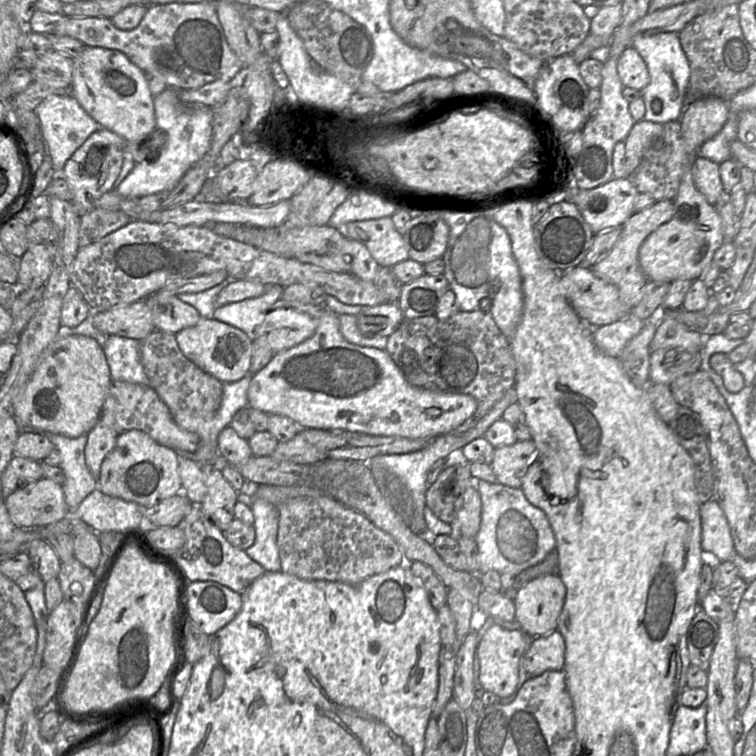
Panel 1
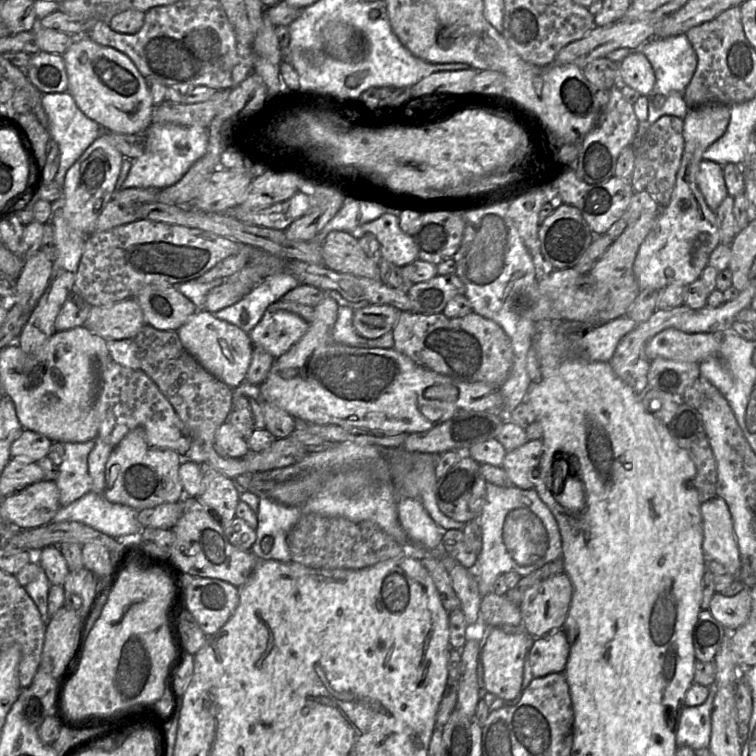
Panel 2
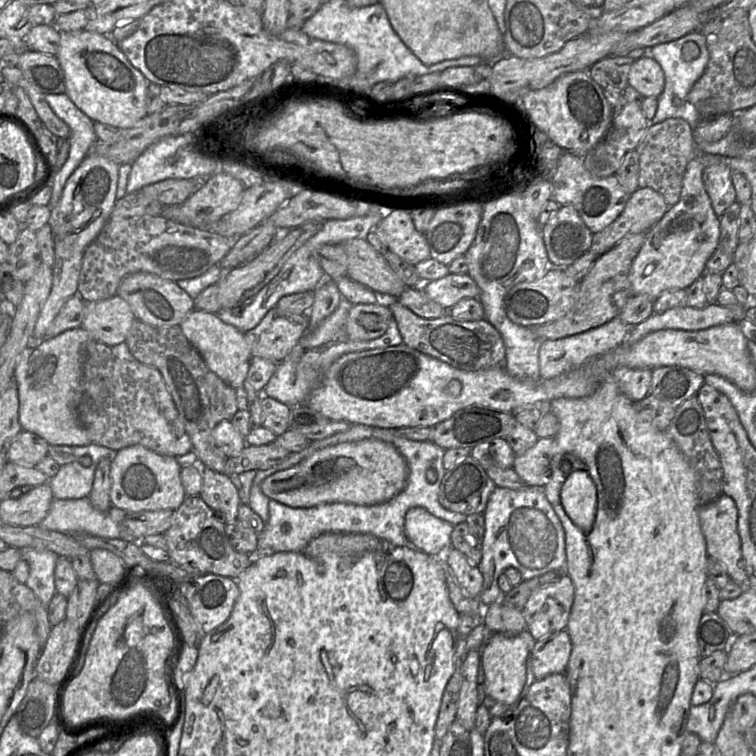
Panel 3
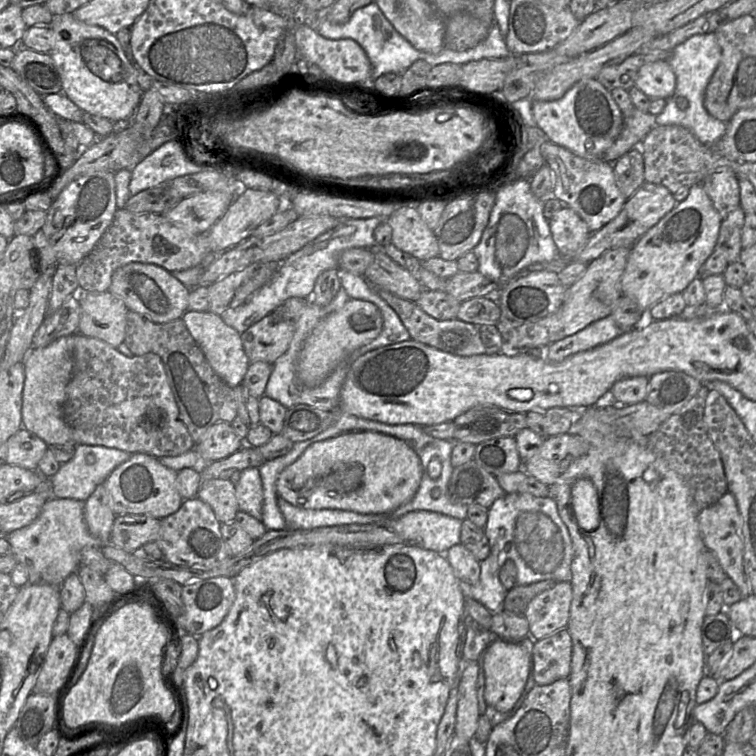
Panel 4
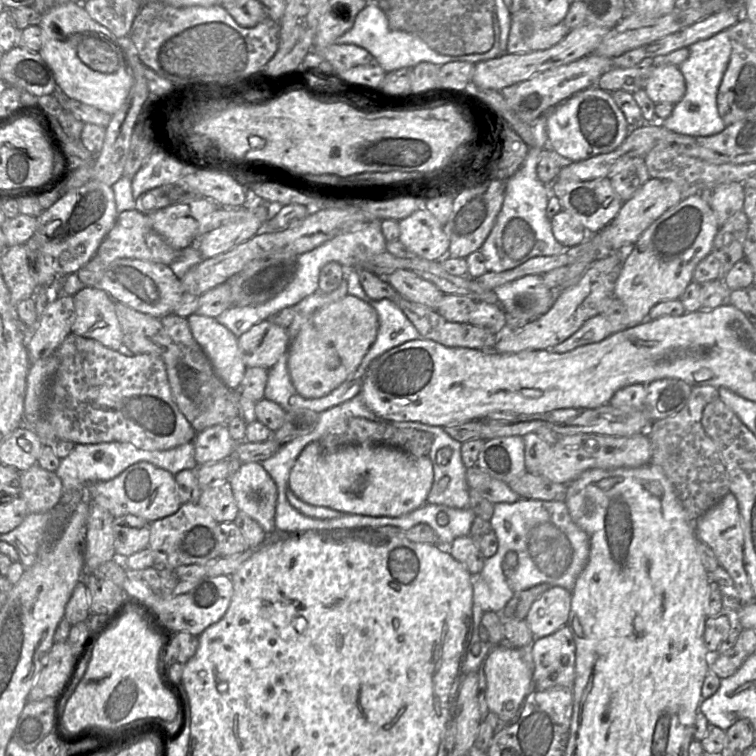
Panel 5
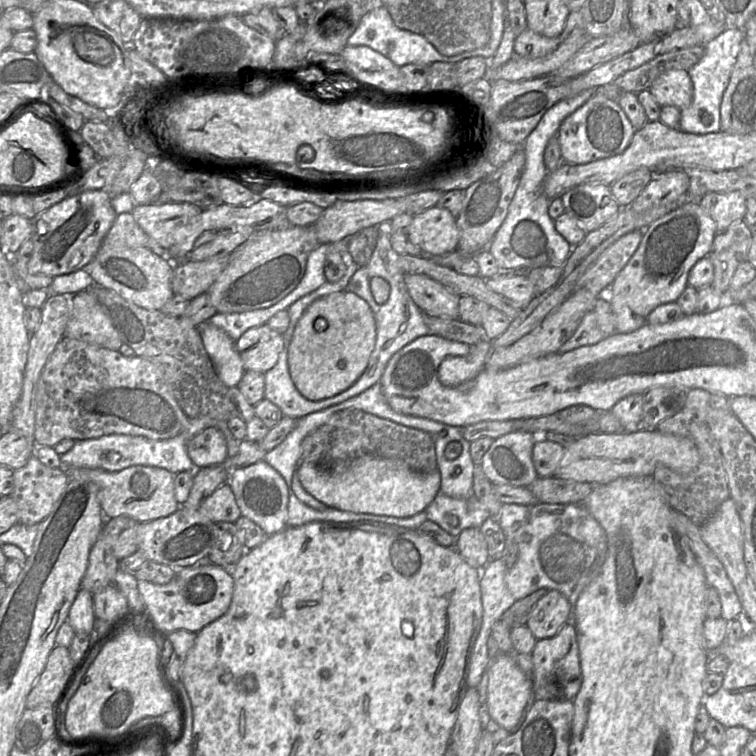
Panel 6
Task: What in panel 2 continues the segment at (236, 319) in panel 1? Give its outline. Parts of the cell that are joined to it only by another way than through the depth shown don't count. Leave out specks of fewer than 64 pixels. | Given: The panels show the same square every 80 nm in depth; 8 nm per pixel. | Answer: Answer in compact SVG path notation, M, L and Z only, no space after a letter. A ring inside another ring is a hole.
M285 271L277 272L263 279L235 304L213 314L249 334L261 320L267 307L299 284L294 276Z

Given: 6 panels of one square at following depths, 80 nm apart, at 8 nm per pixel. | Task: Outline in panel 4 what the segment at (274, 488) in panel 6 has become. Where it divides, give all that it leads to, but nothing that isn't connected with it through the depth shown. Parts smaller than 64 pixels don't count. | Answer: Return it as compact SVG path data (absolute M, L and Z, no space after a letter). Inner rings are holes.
M252 467L241 471L235 488L239 510L262 521L264 495L259 468Z

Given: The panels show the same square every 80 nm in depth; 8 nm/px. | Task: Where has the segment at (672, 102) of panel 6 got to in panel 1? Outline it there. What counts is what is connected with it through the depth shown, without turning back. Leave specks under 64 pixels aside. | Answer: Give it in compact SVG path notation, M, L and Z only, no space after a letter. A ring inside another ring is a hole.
M631 46L627 47L621 53L616 68L623 86L641 92L650 81L646 63L640 54Z

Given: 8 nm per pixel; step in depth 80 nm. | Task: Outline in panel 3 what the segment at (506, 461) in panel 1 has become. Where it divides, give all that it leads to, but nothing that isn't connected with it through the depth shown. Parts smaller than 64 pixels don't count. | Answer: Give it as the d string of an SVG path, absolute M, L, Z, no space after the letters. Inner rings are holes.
M553 437L539 438L535 446L517 455L513 470L529 487L545 486L551 477L551 460L555 453Z

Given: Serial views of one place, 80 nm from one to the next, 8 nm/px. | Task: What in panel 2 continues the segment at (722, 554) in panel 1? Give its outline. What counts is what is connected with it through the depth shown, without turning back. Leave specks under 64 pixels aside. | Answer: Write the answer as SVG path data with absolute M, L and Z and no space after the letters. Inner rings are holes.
M715 497L702 503L700 512L706 564L707 560L718 561L737 577L742 564L728 505Z

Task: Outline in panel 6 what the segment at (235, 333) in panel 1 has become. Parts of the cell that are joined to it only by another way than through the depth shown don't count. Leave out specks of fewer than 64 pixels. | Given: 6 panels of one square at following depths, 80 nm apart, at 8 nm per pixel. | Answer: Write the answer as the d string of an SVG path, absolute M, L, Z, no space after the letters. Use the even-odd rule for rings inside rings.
M204 322L197 327L217 376L226 387L237 387L246 370L235 341L209 322Z

